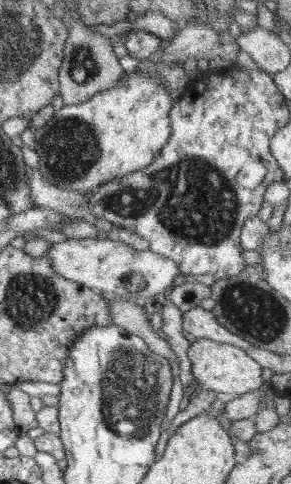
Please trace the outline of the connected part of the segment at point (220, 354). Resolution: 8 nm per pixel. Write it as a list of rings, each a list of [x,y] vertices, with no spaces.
[[[197,339],[188,348],[188,357],[196,381],[215,393],[242,395],[260,389],[263,384],[263,367],[238,346]]]

